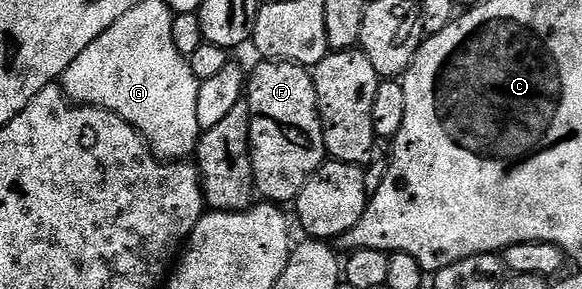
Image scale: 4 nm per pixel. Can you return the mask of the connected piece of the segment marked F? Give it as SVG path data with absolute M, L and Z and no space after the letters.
M262 59L259 65L249 70L244 100L250 107L250 158L254 172L254 188L259 198L270 203L297 202L304 183L326 164L328 154L324 143L322 120L318 114L316 87L311 70L305 65L291 61L272 61Z

